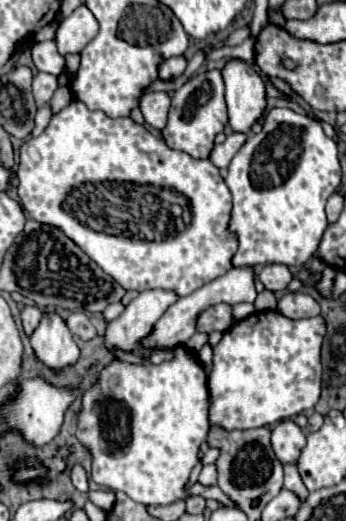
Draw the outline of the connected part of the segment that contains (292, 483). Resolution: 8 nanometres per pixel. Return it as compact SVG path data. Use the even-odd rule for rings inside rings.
M285 464L285 488L293 490L301 500L305 500L307 494L309 494L305 484L301 482L301 476L299 476L295 464Z

